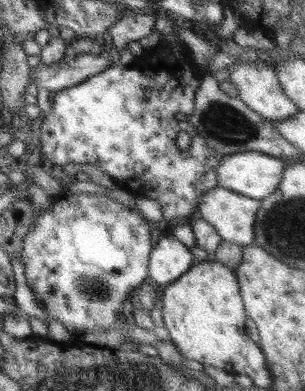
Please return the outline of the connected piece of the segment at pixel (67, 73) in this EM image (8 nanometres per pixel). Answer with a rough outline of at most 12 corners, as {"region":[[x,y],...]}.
{"region":[[90,37],[66,46],[60,62],[32,67],[38,89],[54,94],[100,74],[109,48]]}

